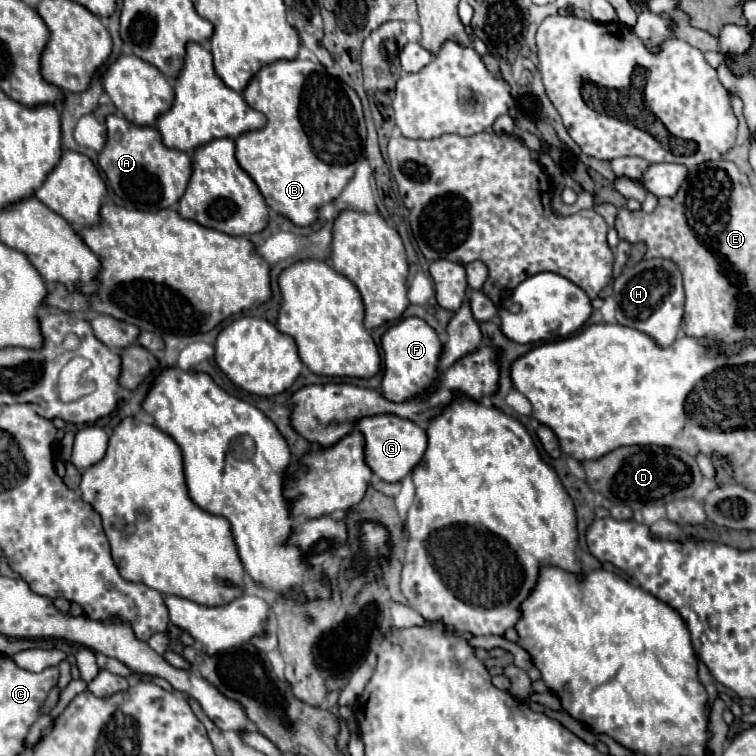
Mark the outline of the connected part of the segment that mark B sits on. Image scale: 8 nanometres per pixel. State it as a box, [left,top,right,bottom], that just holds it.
[235,61,367,225]

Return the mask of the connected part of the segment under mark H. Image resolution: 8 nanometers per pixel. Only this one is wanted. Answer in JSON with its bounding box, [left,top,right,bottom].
[613,259,683,347]

